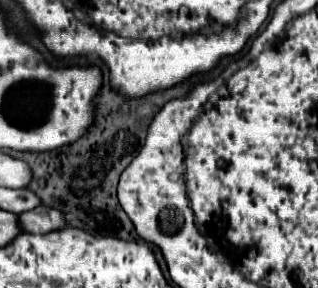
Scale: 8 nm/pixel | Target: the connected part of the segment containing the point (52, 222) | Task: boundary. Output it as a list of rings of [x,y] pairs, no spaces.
[[[38,205],[38,209],[20,213],[18,215],[18,225],[26,233],[48,233],[48,231],[64,227],[66,221],[64,221],[60,211]]]

